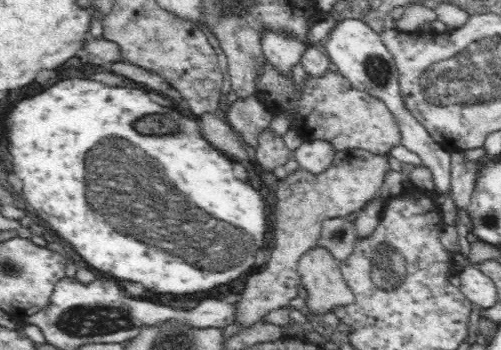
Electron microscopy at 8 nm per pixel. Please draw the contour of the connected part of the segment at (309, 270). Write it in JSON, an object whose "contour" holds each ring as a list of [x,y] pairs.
{"contour":[[[315,245],[304,252],[299,260],[298,274],[302,287],[310,294],[306,302],[313,314],[324,314],[355,300],[341,272],[340,261],[323,245]]]}

